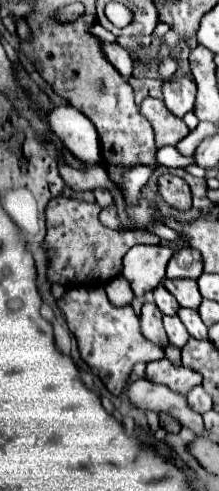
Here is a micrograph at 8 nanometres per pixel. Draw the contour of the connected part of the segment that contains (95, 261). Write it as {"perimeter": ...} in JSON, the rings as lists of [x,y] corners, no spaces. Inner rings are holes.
{"perimeter":[[[55,197],[47,205],[47,237],[43,241],[45,249],[53,249],[55,257],[49,261],[49,281],[65,287],[83,285],[87,281],[105,281],[121,275],[123,255],[137,243],[159,245],[161,239],[151,231],[113,231],[103,227],[99,221],[101,207],[95,203],[77,201],[71,197]]]}

